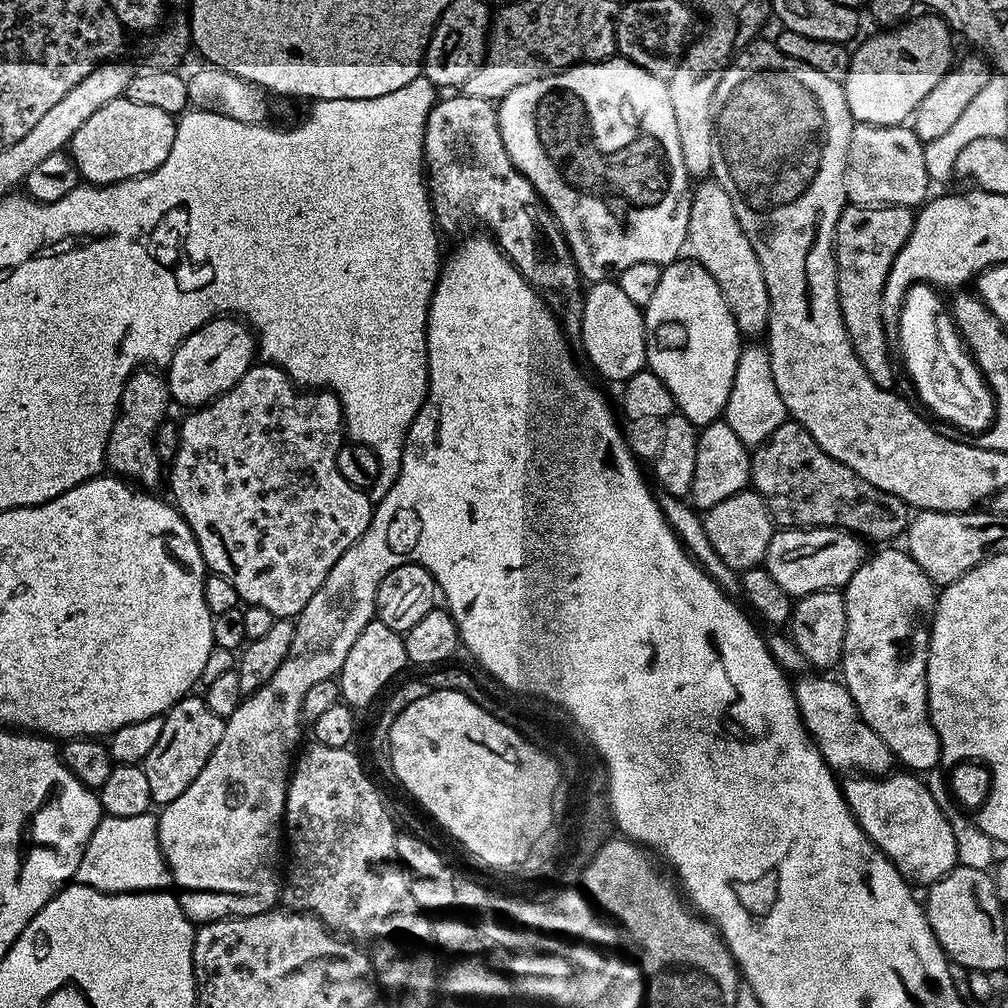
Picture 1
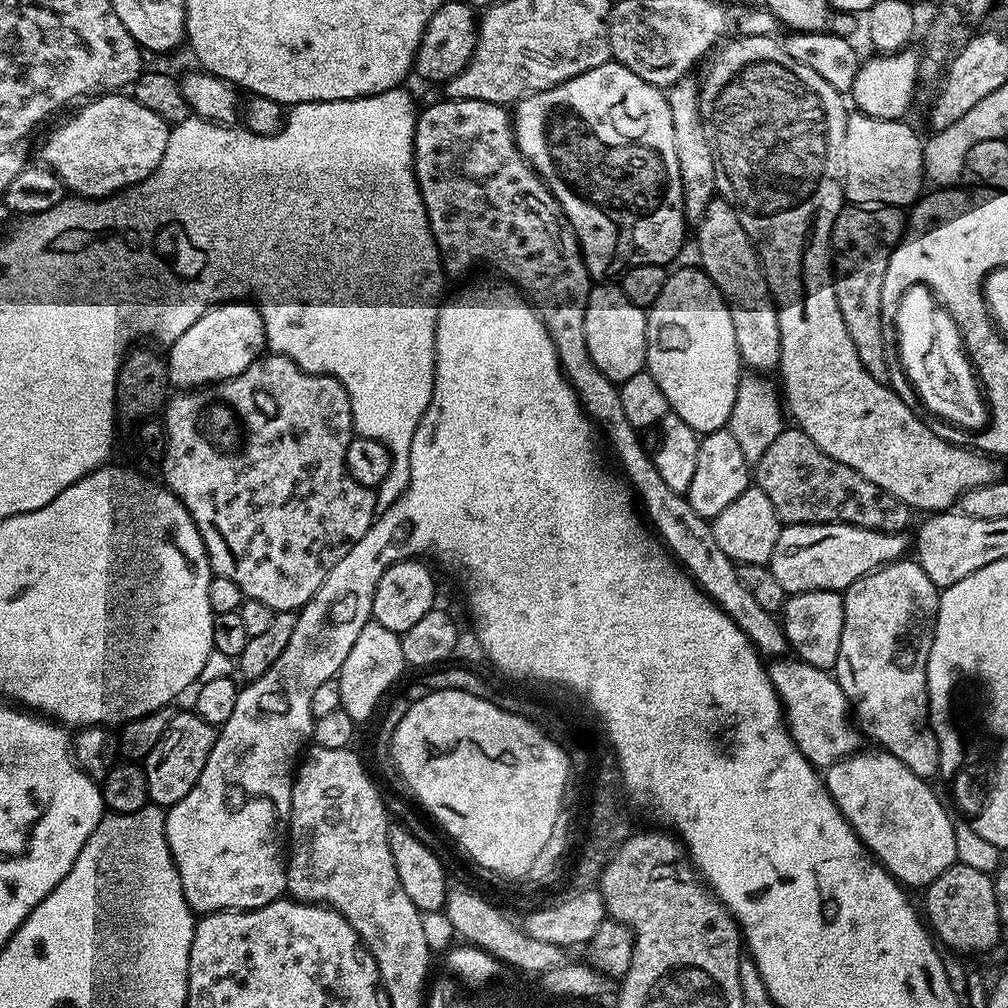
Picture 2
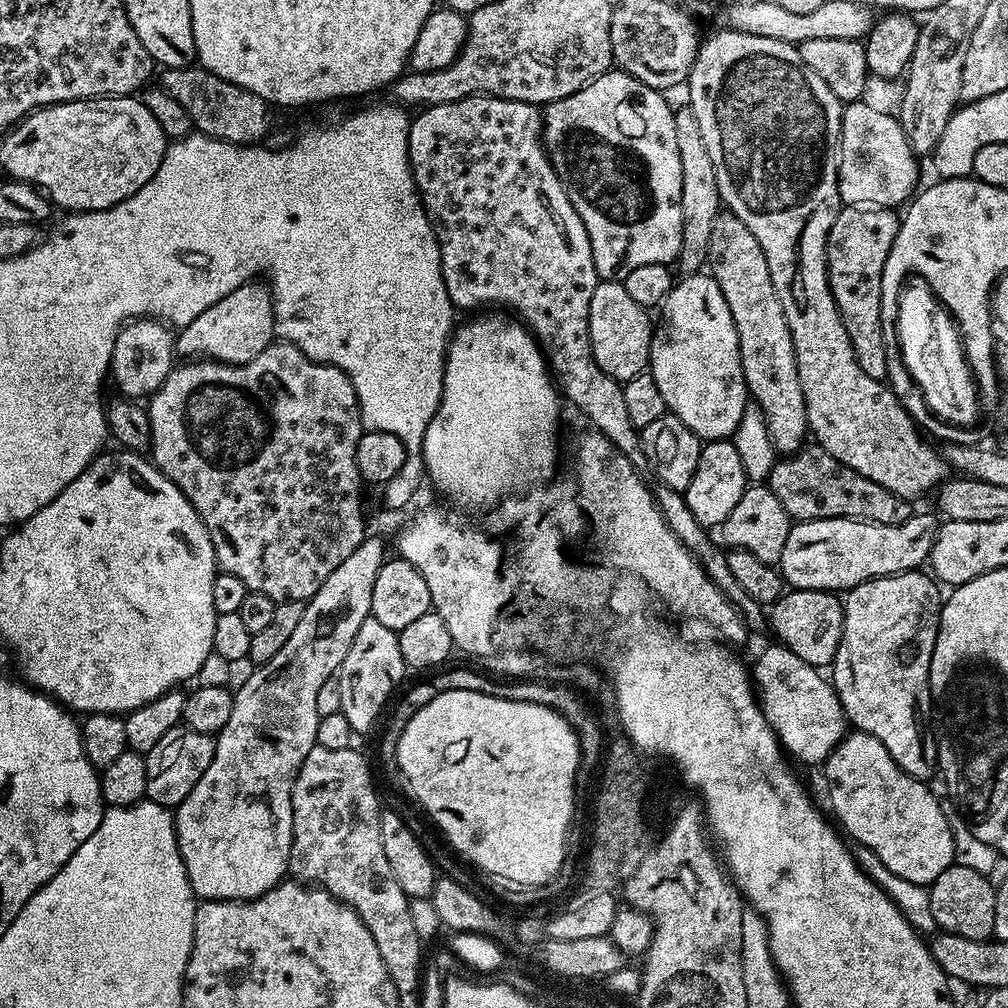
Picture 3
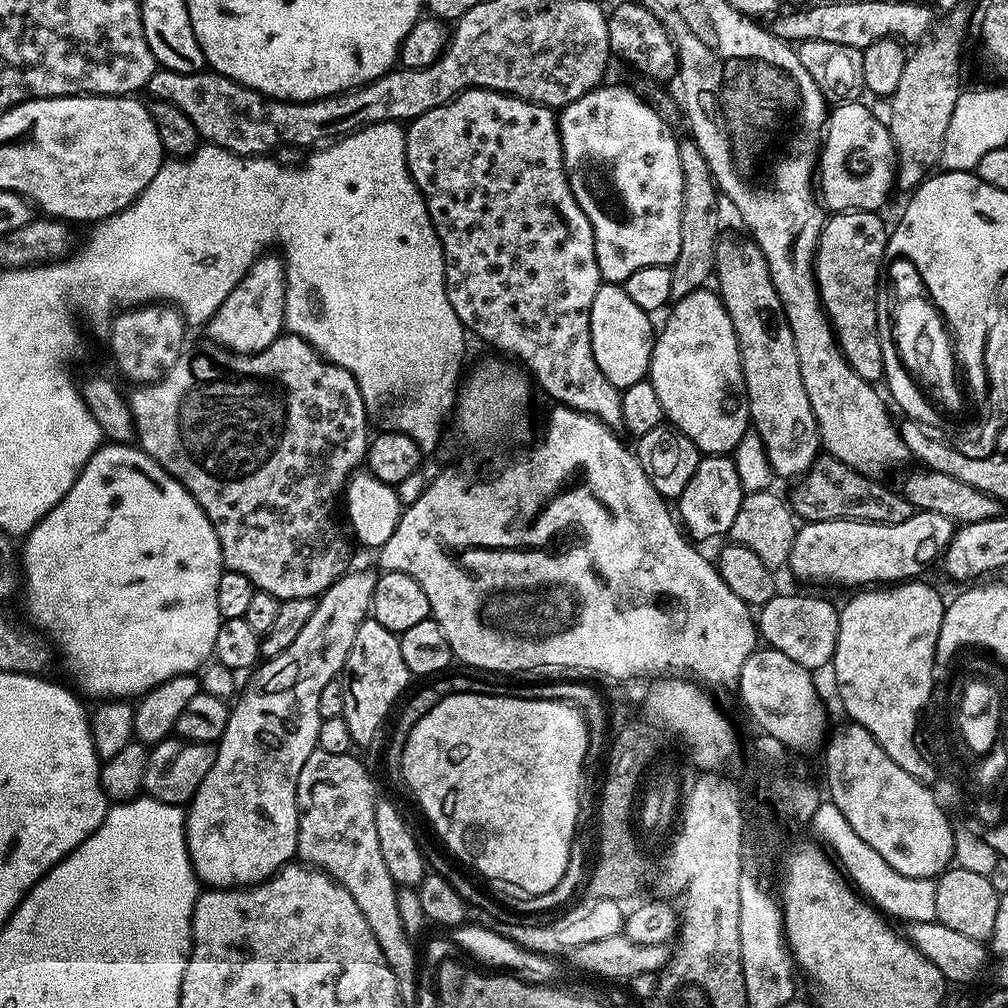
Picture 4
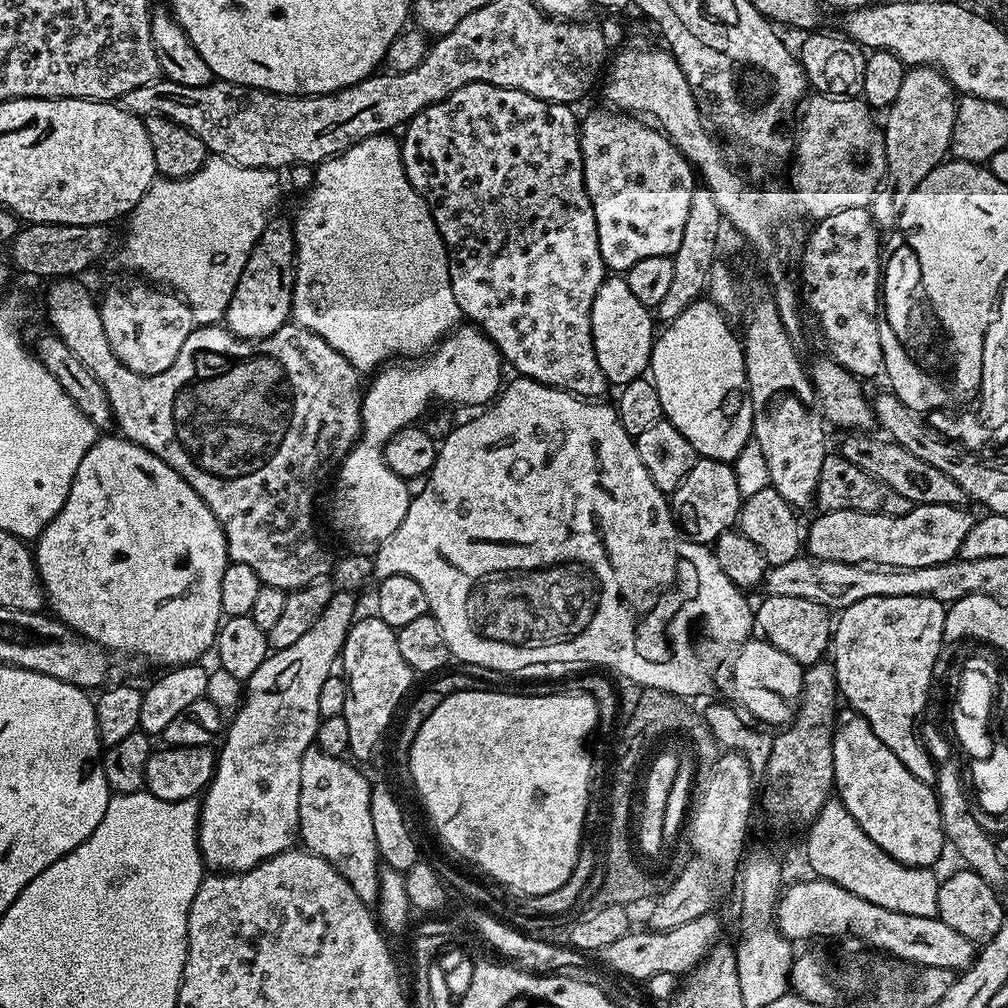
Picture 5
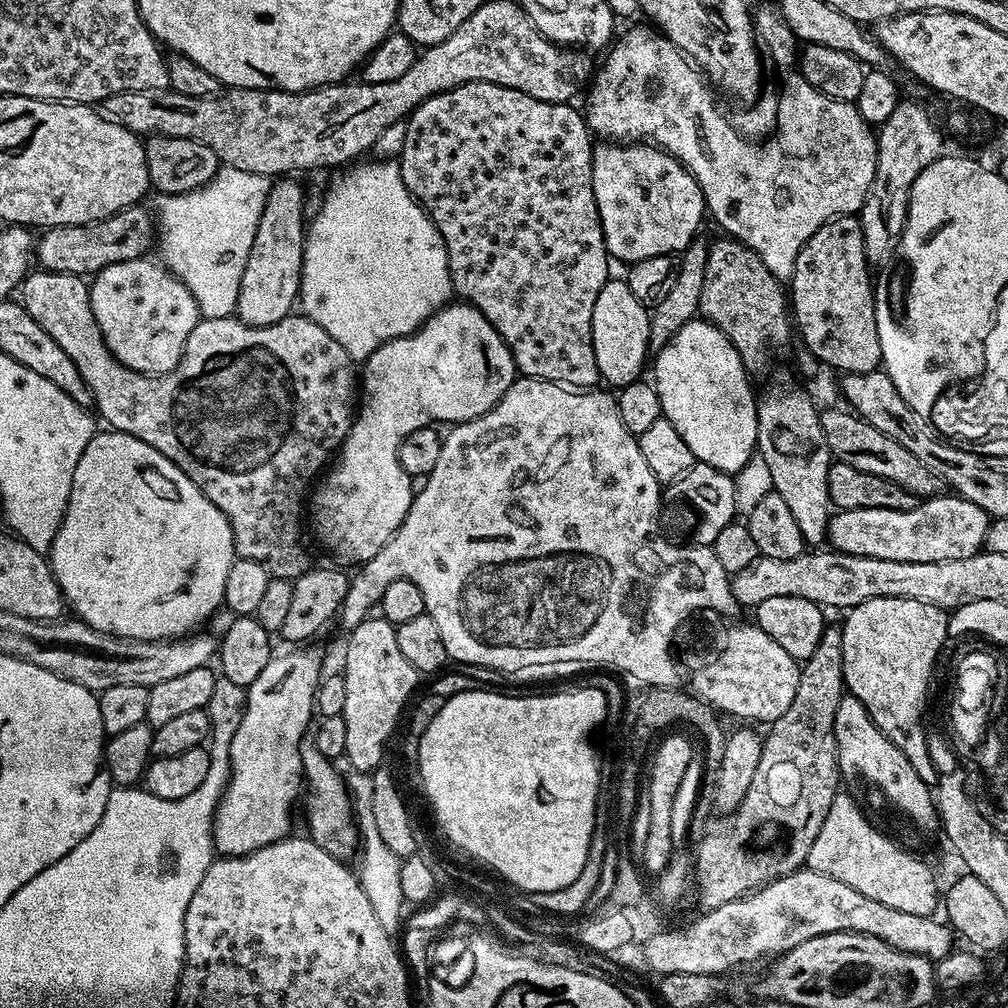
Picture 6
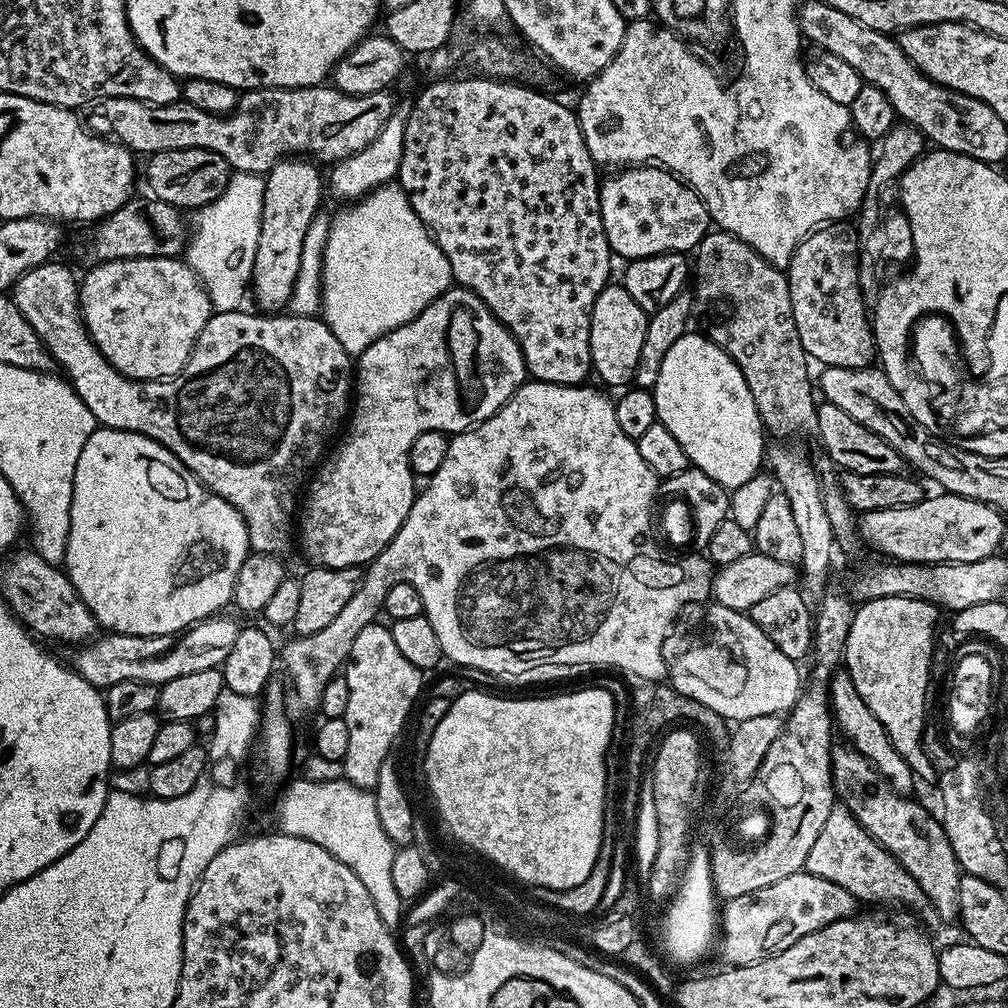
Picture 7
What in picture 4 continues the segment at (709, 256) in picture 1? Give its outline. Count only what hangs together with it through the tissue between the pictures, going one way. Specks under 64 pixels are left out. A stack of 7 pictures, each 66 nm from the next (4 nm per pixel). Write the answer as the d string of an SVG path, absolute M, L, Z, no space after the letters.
M721 235L716 244L714 284L716 280L718 295L730 314L730 322L738 338L753 429L766 446L773 473L777 477L798 478L808 471L819 455L822 446L820 432L810 398L806 395L806 386L802 386L794 334L778 290L770 278L768 263L751 235L743 235Z

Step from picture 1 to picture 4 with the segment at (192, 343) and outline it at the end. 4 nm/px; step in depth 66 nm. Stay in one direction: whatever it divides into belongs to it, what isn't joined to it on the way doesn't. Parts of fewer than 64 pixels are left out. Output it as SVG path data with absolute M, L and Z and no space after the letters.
M261 255L246 270L246 274L226 294L222 306L209 318L206 331L207 339L231 352L241 352L249 356L251 352L266 350L285 331L286 309L288 306L288 282L286 264L279 255Z

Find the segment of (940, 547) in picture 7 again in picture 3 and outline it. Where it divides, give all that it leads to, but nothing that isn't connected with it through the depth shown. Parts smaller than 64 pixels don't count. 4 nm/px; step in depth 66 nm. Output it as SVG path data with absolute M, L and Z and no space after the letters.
M914 514L901 524L870 524L866 520L846 518L793 523L786 546L782 546L778 571L785 585L793 589L844 594L867 580L919 569L923 565L920 563L923 560L925 563L932 554L938 527L937 517L932 516Z

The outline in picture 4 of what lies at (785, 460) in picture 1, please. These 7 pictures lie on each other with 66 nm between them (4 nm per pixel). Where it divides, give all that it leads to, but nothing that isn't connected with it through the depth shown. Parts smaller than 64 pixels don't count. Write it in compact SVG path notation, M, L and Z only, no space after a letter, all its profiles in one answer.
M820 454L809 466L808 471L792 485L790 503L793 513L801 521L813 520L869 520L871 524L897 524L906 522L914 511L903 491L891 488L867 472L859 472L846 462L827 454Z

